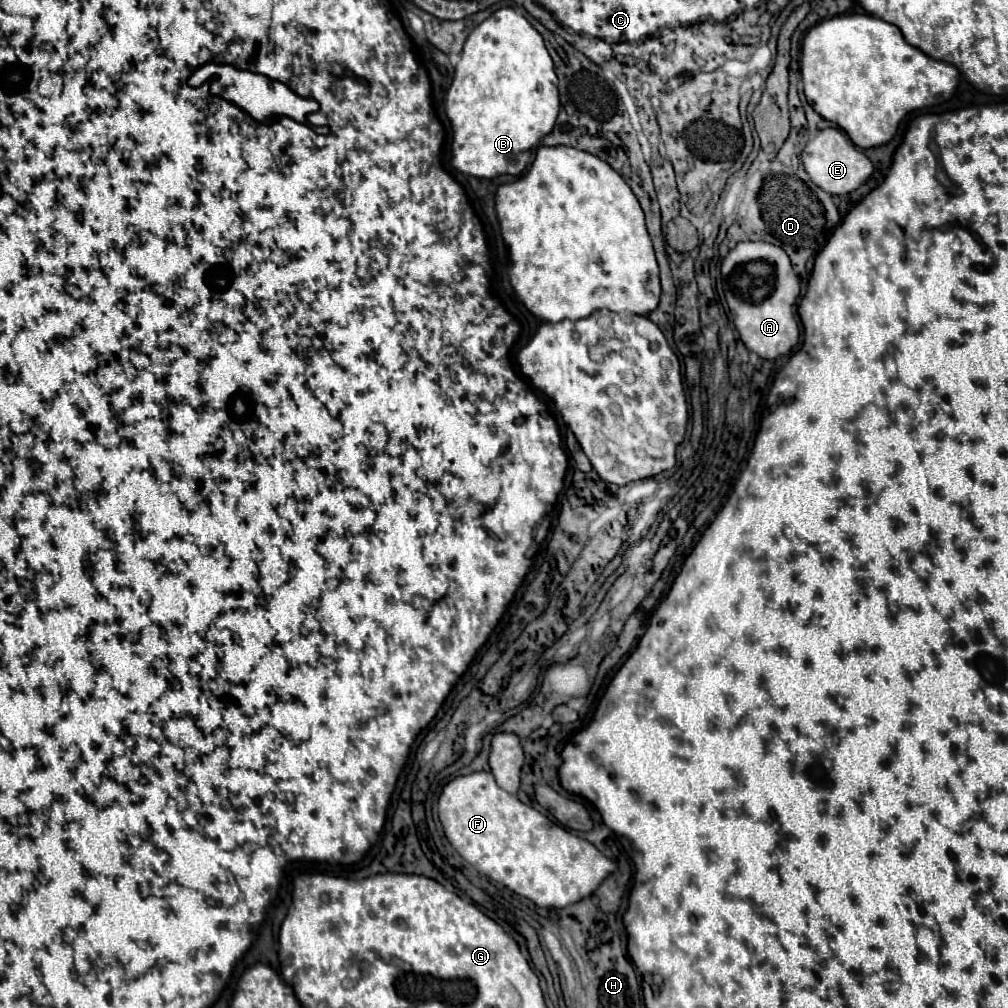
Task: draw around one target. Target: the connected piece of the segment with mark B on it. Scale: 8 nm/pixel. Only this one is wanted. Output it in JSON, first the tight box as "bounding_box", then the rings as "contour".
{"bounding_box":[445,7,561,179],"contour":[[[513,7],[495,11],[469,33],[447,91],[445,109],[453,129],[451,165],[479,179],[525,173],[535,147],[557,121],[561,109],[558,85],[543,37]]]}

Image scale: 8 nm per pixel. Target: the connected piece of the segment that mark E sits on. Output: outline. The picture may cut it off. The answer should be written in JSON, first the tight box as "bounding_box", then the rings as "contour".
{"bounding_box":[801,127,873,195],"contour":[[[835,127],[819,131],[819,135],[805,145],[801,157],[809,179],[829,195],[847,195],[861,187],[873,173],[873,163],[869,161],[869,157],[861,149],[857,149],[843,131]]]}

